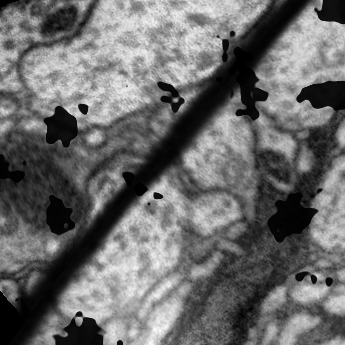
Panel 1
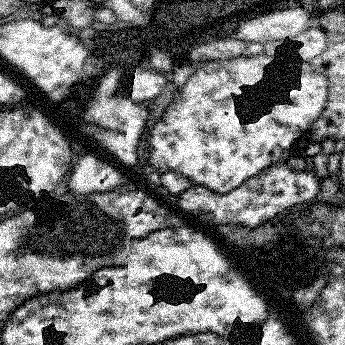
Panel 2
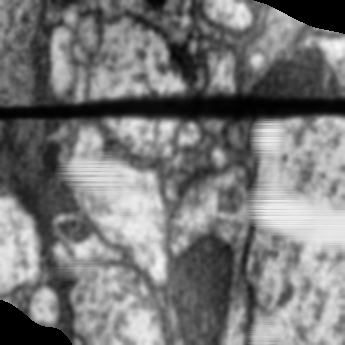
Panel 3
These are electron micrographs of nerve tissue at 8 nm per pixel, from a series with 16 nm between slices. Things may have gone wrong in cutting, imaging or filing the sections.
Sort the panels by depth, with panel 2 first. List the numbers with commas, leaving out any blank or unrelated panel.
2, 3, 1

